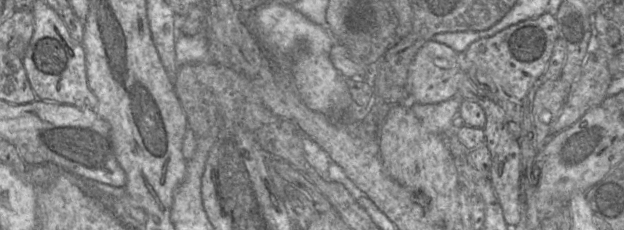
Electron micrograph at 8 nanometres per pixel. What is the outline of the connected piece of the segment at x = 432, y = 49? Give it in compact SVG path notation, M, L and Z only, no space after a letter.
M430 40L416 54L408 76L408 90L415 103L435 104L459 95L461 56L449 46Z

